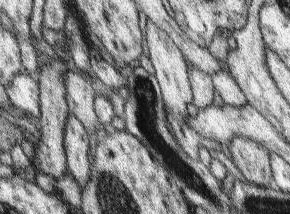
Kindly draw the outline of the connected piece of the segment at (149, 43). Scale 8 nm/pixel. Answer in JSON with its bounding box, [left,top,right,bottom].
[144,20,201,157]

